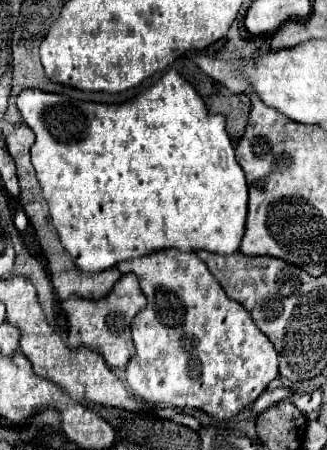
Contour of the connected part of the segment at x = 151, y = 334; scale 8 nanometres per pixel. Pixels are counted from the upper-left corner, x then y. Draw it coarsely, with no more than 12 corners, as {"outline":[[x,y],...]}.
{"outline":[[194,252],[118,262],[148,298],[126,380],[238,414],[276,348]]}

